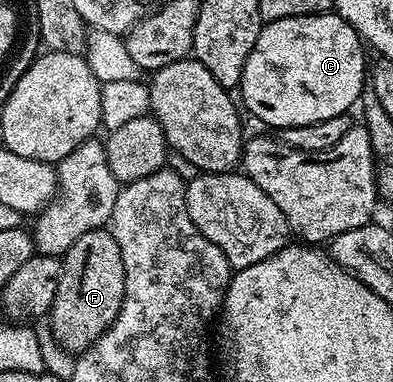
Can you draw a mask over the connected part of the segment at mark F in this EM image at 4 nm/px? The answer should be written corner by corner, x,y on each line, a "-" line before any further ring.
105,228
79,236
61,258
59,288
47,315
55,340
70,354
80,355
117,319
124,295
125,269
115,236

